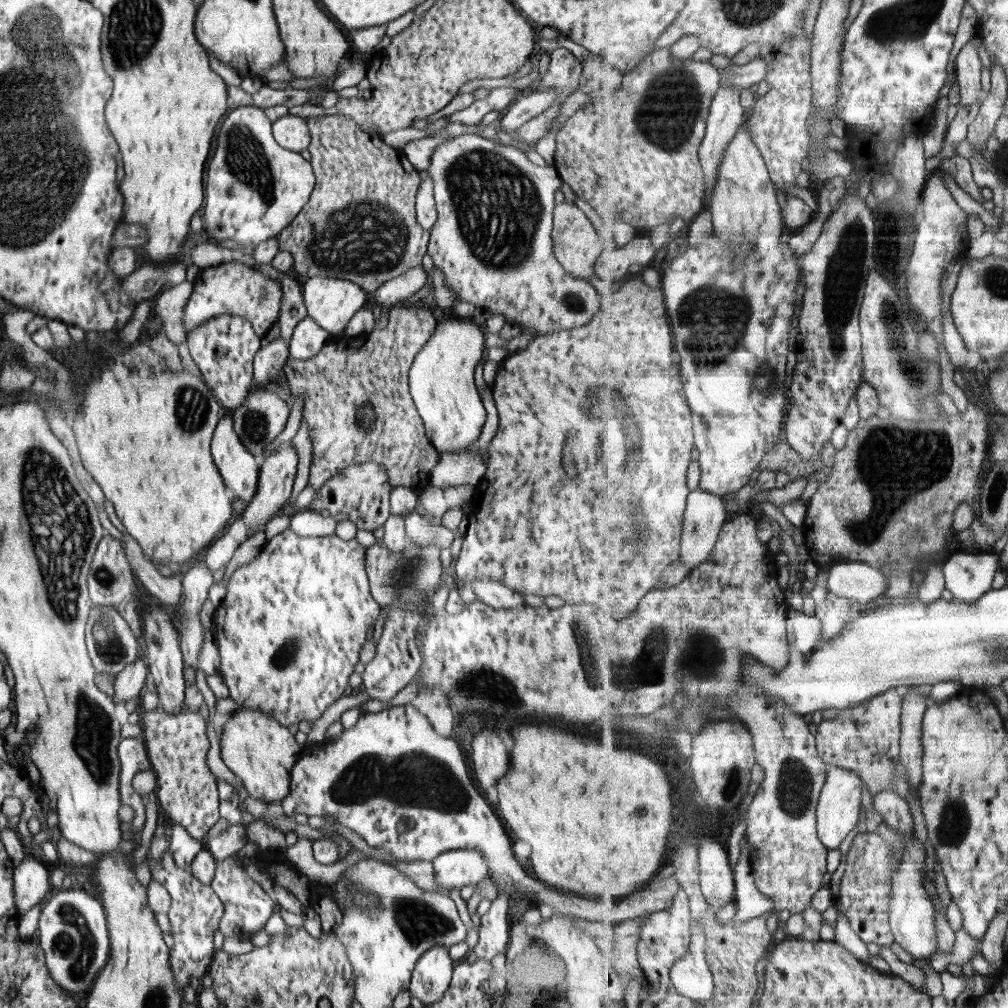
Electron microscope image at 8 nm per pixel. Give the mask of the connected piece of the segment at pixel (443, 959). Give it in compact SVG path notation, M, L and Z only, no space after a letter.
M435 946L416 961L409 991L411 996L418 998L423 1004L443 1000L447 993L456 963L450 958L448 951L449 948L444 946Z

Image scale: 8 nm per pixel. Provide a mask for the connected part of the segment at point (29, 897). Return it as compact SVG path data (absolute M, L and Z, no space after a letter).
M33 855L27 856L14 869L14 900L23 915L52 892L49 866Z

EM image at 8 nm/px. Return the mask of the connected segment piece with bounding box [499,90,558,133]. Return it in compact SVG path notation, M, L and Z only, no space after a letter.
M554 90L534 92L530 96L520 96L501 114L499 118L501 130L514 133L516 129L528 123L528 120L545 112L554 104L556 97L558 94Z

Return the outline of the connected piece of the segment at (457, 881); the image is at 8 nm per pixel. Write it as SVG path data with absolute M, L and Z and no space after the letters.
M476 850L444 851L432 861L436 886L448 893L462 886L480 882L490 875L488 860Z

